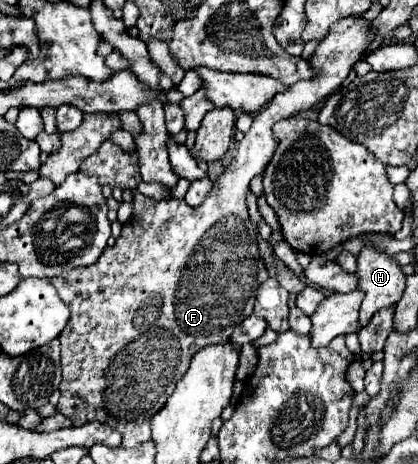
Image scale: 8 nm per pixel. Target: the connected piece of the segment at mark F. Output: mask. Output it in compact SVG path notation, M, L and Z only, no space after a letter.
M359 16L333 24L329 36L319 42L311 58L311 66L321 70L321 74L289 86L287 92L277 94L267 108L257 112L251 130L239 142L235 158L225 168L221 180L213 186L213 192L205 204L191 208L185 200L153 200L133 192L133 214L129 222L123 224L123 232L115 246L105 250L93 268L75 268L69 272L69 276L51 280L61 300L65 300L71 310L69 324L59 334L63 382L59 386L61 398L57 412L65 414L73 426L99 420L101 424L117 428L123 434L125 448L143 444L143 440L149 440L149 418L165 406L167 398L175 390L177 380L189 368L193 354L205 346L231 340L235 326L239 326L241 320L253 312L255 290L269 274L259 256L255 226L249 220L245 196L251 178L265 170L277 148L271 128L275 122L289 118L299 110L311 108L319 100L333 94L349 76L351 66L369 48L373 38L371 22Z

